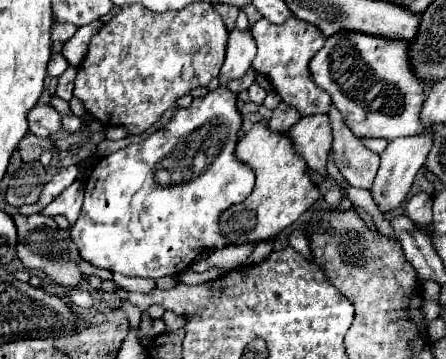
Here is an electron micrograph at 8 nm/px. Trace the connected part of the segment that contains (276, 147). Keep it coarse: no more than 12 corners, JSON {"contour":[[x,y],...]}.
{"contour":[[255,124],[235,156],[255,186],[221,216],[231,246],[275,238],[321,196],[287,134]]}

